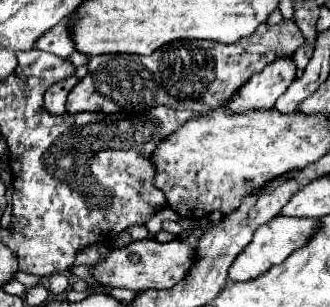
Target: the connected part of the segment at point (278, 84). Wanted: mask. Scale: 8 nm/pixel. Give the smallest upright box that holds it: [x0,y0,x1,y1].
[228,56,296,112]

